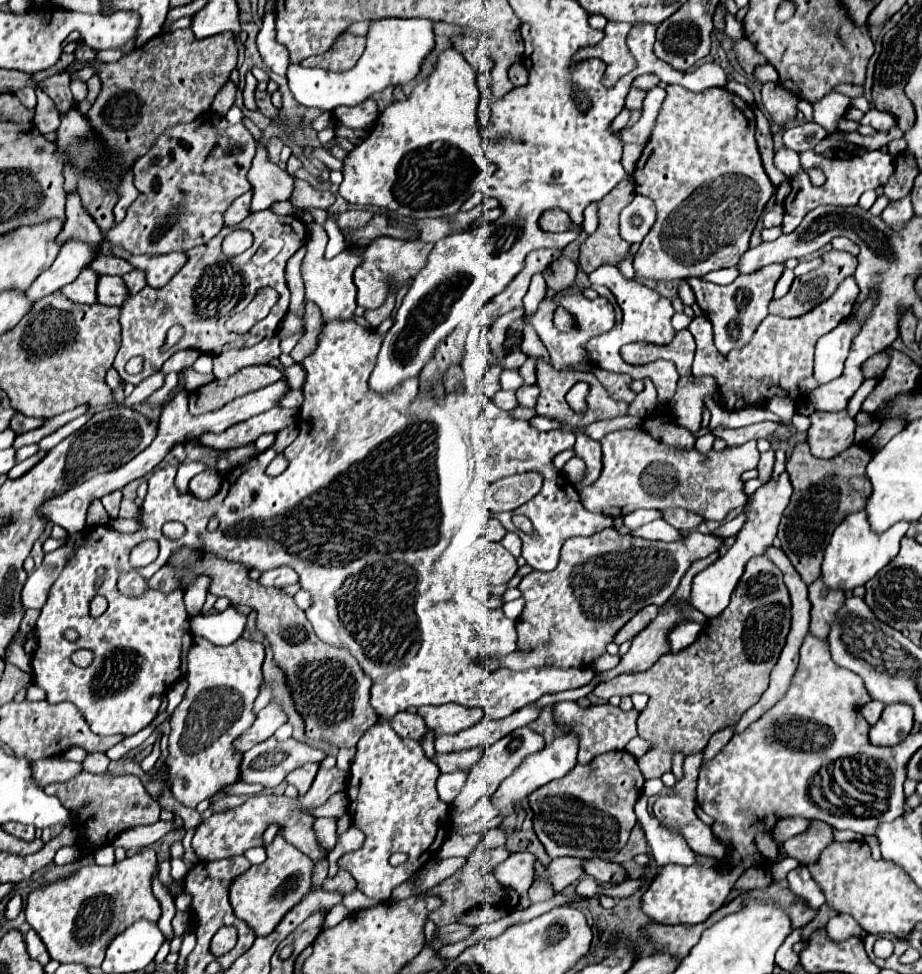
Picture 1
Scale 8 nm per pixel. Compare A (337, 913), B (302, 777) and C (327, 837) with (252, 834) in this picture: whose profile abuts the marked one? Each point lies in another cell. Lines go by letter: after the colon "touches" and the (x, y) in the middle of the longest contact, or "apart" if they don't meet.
A: apart
B: touches (311, 783)
C: touches (318, 838)

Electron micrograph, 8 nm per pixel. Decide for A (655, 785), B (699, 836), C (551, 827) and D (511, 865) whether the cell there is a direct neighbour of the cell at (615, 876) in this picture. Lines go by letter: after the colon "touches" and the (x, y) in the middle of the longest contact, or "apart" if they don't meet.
A: apart
B: apart
C: touches (599, 858)
D: apart

